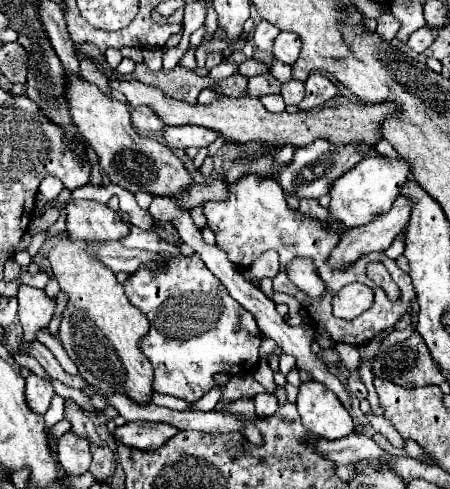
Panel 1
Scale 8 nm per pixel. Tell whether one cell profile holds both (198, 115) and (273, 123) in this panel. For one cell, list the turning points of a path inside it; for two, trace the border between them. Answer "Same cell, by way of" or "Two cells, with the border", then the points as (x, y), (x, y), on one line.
Same cell, by way of (272, 124)

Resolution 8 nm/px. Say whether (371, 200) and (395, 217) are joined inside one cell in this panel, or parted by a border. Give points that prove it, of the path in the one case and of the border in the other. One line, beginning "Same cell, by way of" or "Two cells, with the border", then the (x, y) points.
Two cells, with the border (360, 226), (368, 224), (368, 222), (375, 220), (376, 216), (381, 216), (388, 212), (392, 208), (392, 204), (395, 204), (395, 201), (403, 195)

